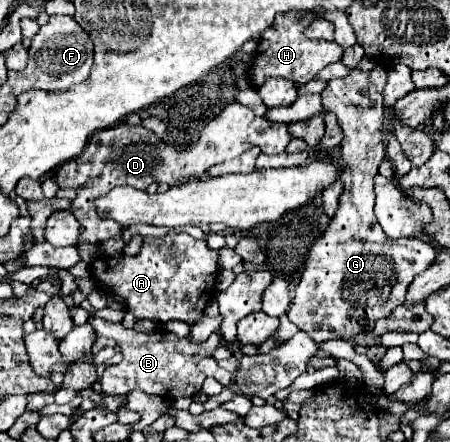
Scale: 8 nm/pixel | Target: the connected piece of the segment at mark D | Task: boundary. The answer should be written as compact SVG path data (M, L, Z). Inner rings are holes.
M238 102L228 104L216 118L212 118L204 126L200 138L186 148L168 146L162 140L152 142L152 144L120 144L120 134L124 132L124 126L128 126L128 124L120 124L118 128L112 128L108 132L96 132L88 140L84 152L78 158L56 168L54 178L56 178L58 186L76 190L76 200L72 200L72 214L82 224L82 234L78 238L80 242L102 244L108 238L122 236L124 228L116 220L98 218L96 208L94 208L94 200L104 196L106 192L110 192L112 186L136 186L140 190L146 190L146 186L150 186L150 182L184 184L190 178L206 172L210 166L226 162L230 158L236 158L238 154L242 154L244 150L248 150L252 146L260 146L264 154L280 154L292 140L286 124L272 124L272 122L256 116L250 108L246 108ZM100 146L108 148L108 156L100 156Z

